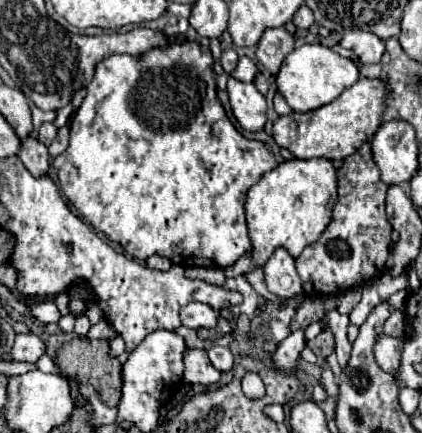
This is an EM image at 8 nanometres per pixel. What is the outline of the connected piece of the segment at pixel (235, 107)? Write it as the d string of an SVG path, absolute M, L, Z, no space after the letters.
M234 77L228 79L228 97L232 113L244 131L262 131L266 123L266 99L254 83L242 83Z

